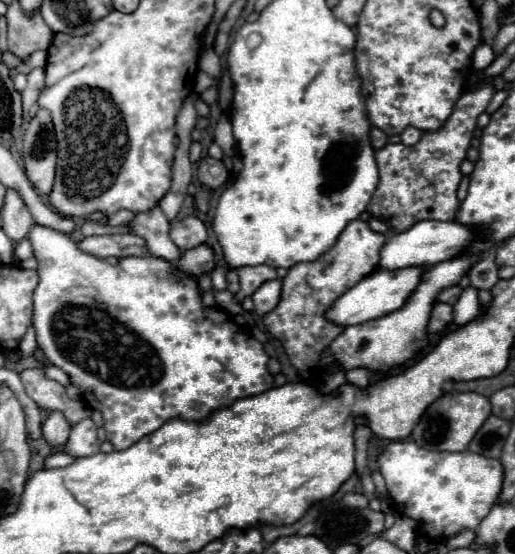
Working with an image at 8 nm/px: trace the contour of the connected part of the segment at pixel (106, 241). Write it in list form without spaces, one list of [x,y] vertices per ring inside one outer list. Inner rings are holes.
[[[111,234],[111,236],[89,236],[77,244],[83,252],[97,258],[127,258],[127,256],[147,256],[147,244],[135,234]]]

